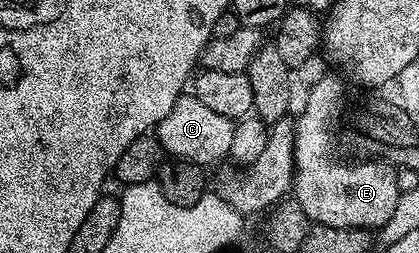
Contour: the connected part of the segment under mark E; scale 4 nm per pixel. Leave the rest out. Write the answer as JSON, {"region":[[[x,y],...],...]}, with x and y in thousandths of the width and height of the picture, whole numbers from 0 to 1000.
{"region":[[[771,300],[733,364],[733,399],[723,411],[723,447],[704,494],[704,719],[699,787],[728,830],[745,889],[773,885],[797,901],[871,901],[902,909],[919,893],[928,862],[938,862],[955,775],[947,751],[947,676],[931,644],[897,640],[893,628],[816,648],[800,621],[800,553],[790,518],[809,490],[809,455],[819,427],[809,407],[819,395],[819,332],[800,300]]]}

